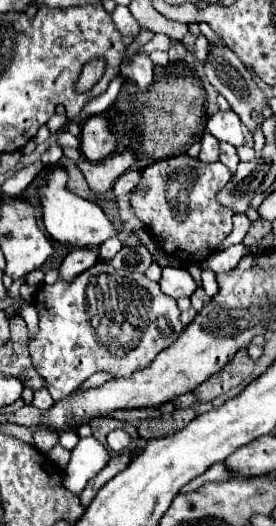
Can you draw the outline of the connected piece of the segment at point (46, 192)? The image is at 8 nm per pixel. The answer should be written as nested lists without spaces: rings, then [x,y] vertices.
[[[55,167],[39,185],[39,199],[41,199],[41,207],[43,207],[43,225],[45,225],[45,231],[51,235],[51,239],[61,245],[83,249],[83,247],[97,247],[103,241],[107,241],[109,237],[117,235],[115,227],[105,217],[101,207],[87,199],[73,195],[67,189],[67,179],[69,179],[67,171],[63,167]]]

